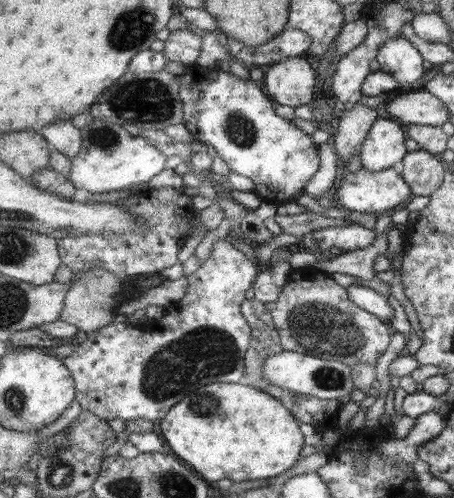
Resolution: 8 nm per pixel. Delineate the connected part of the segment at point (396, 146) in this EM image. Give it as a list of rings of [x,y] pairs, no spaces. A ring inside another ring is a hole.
[[[379,117],[363,144],[360,154],[362,166],[371,171],[399,167],[410,152],[405,146],[407,136],[401,122]]]

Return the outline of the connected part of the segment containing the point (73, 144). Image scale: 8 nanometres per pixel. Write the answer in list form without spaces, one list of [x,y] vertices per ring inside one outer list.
[[[70,120],[51,123],[40,132],[53,146],[64,155],[77,157],[83,149],[82,129],[77,128]]]

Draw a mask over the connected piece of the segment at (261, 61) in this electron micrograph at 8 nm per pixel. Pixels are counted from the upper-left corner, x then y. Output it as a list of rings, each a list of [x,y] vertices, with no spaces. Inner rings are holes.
[[[291,28],[285,29],[275,38],[257,47],[247,46],[245,41],[233,37],[228,37],[227,40],[232,55],[250,67],[271,66],[291,56],[305,56],[314,41],[313,37],[304,30]]]

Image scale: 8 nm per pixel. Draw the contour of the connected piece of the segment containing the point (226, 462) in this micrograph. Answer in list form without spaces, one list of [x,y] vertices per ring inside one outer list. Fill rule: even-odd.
[[[214,382],[183,398],[160,422],[160,427],[175,456],[194,472],[197,470],[203,478],[229,478],[231,482],[245,482],[279,476],[297,464],[305,446],[300,423],[291,410],[287,410],[265,390],[257,389],[246,382]]]

